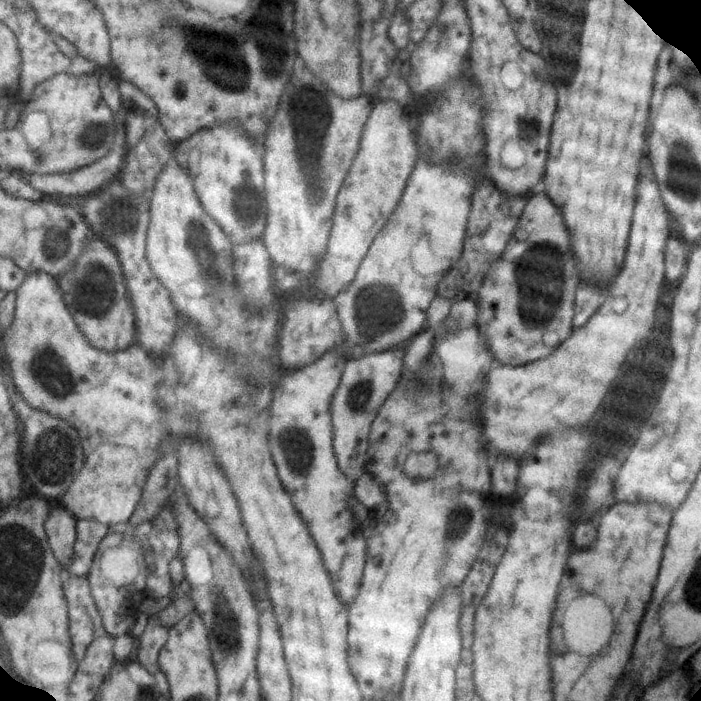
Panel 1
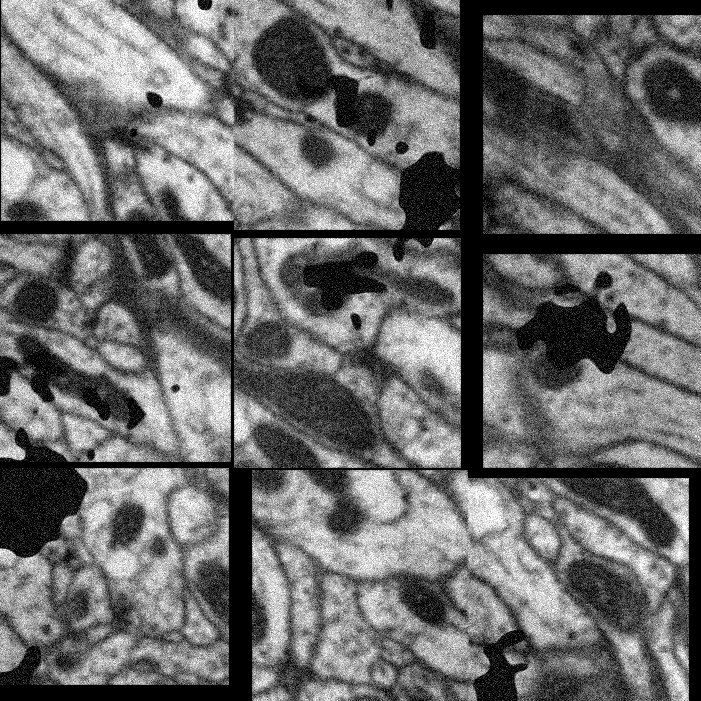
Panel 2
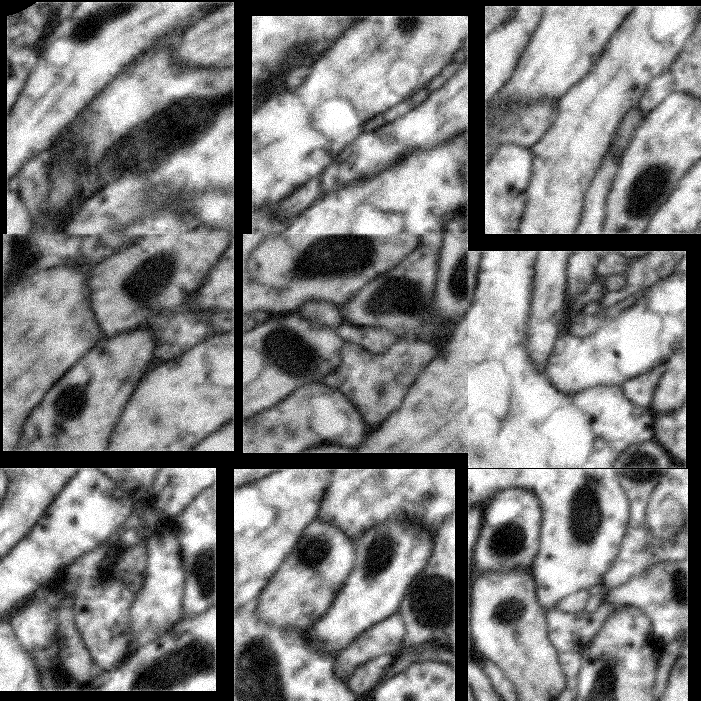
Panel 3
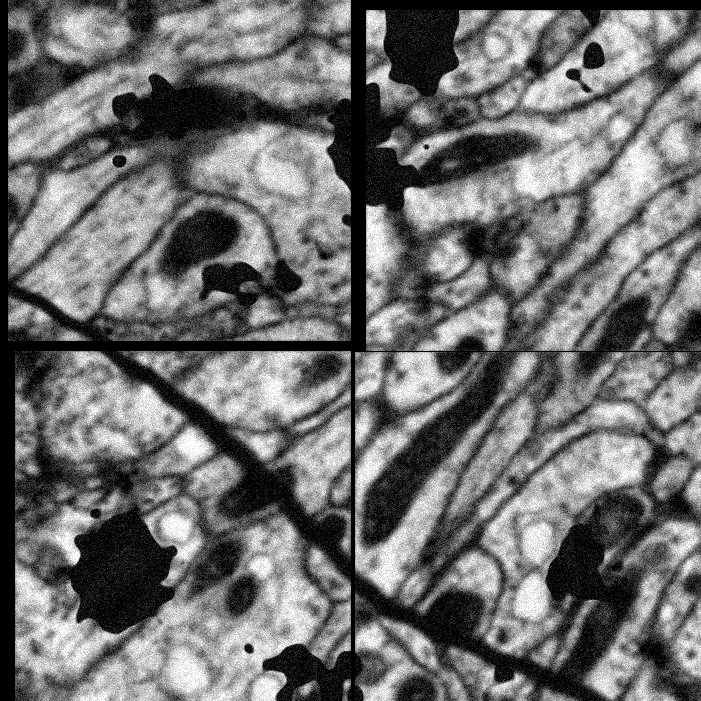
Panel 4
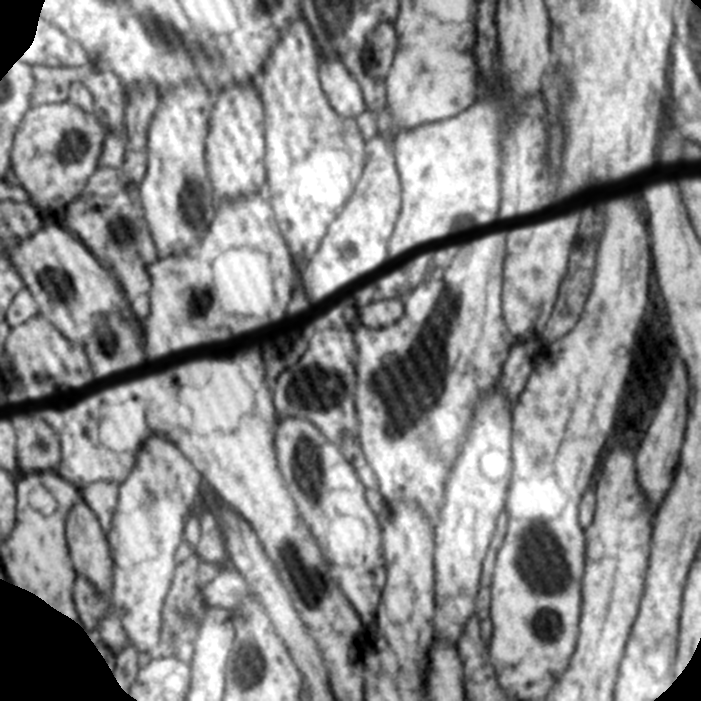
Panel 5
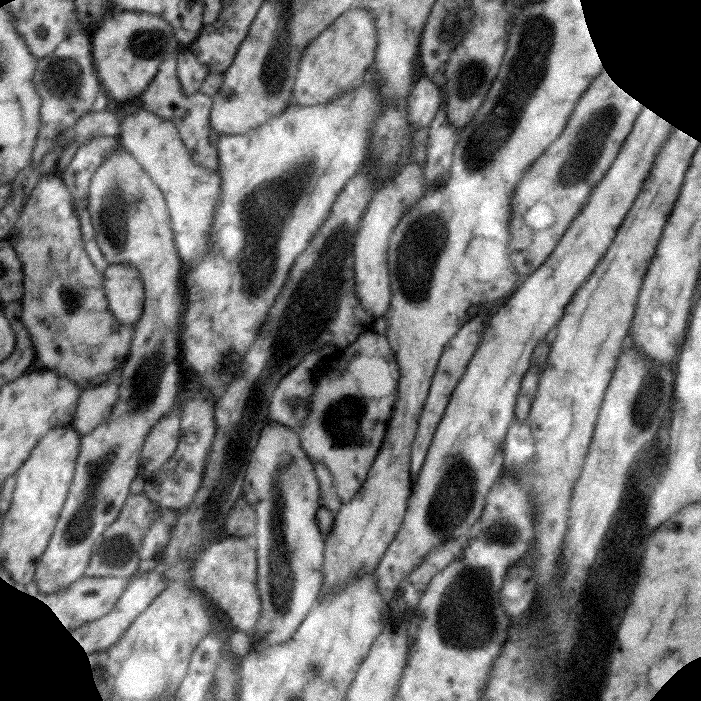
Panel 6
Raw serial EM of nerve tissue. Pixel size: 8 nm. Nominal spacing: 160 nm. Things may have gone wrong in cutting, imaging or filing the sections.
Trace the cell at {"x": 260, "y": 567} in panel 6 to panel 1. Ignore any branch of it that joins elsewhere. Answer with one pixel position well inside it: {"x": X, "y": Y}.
{"x": 300, "y": 438}

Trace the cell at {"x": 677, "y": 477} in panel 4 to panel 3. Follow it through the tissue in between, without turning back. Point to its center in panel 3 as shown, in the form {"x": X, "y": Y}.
{"x": 676, "y": 387}

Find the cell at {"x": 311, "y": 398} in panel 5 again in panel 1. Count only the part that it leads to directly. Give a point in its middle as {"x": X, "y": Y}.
{"x": 365, "y": 383}

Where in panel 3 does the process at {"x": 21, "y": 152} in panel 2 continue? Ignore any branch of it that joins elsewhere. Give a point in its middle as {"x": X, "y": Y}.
{"x": 681, "y": 131}

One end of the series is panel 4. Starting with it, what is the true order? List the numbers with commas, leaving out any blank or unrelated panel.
4, 1, 3, 5, 2, 6

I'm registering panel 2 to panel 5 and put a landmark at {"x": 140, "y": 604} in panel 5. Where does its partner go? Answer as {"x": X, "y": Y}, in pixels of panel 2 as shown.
{"x": 9, "y": 344}

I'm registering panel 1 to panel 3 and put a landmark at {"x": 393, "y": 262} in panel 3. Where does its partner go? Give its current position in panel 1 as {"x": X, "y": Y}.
{"x": 369, "y": 429}

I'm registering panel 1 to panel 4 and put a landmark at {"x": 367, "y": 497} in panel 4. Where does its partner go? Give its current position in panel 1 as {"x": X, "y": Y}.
{"x": 237, "y": 288}

